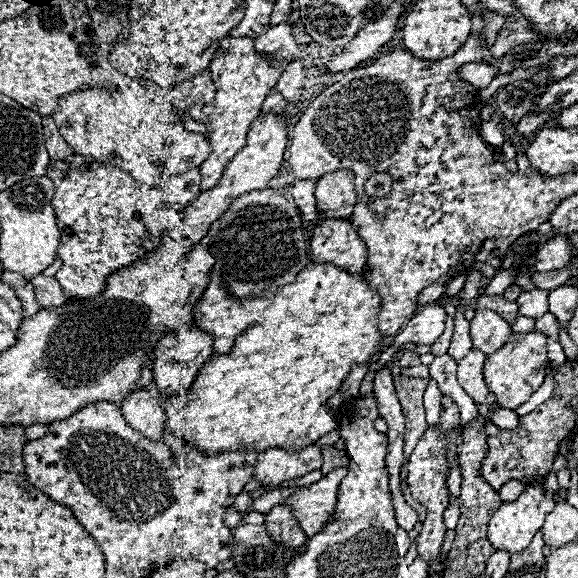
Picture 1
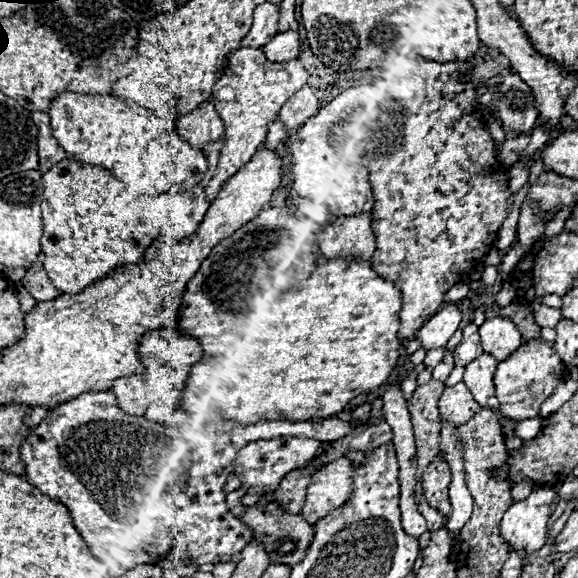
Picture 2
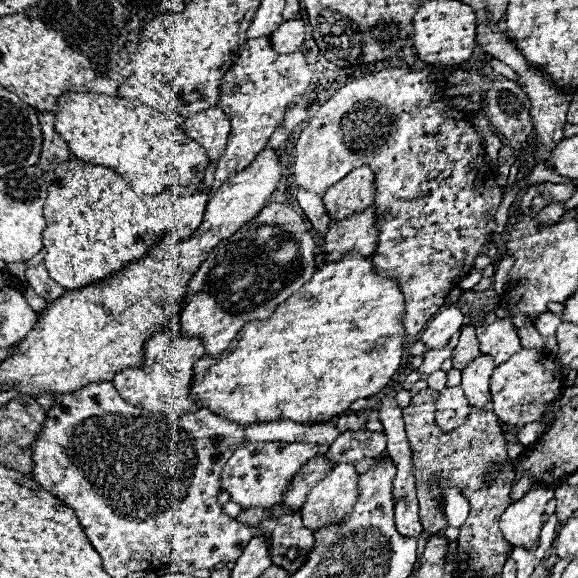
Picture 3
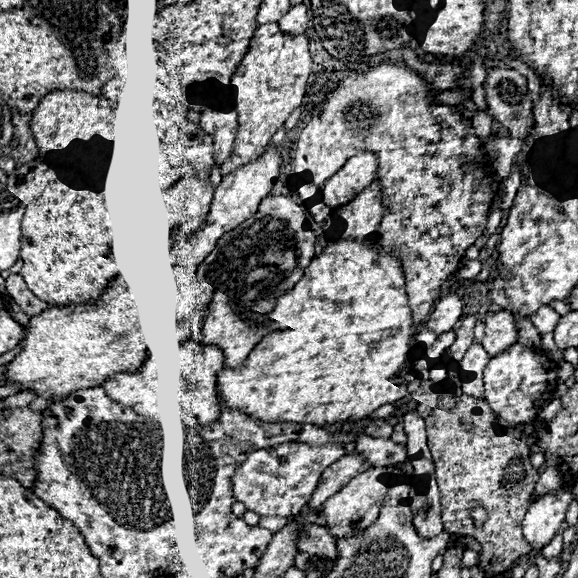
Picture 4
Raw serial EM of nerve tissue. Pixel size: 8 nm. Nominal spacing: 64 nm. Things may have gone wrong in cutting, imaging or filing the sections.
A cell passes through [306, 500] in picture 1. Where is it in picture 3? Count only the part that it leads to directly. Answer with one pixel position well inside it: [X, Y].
[335, 497]

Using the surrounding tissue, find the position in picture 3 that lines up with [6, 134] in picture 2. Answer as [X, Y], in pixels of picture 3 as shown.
[9, 129]

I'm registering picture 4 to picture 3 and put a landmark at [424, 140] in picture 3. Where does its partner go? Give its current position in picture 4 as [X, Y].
[422, 132]

